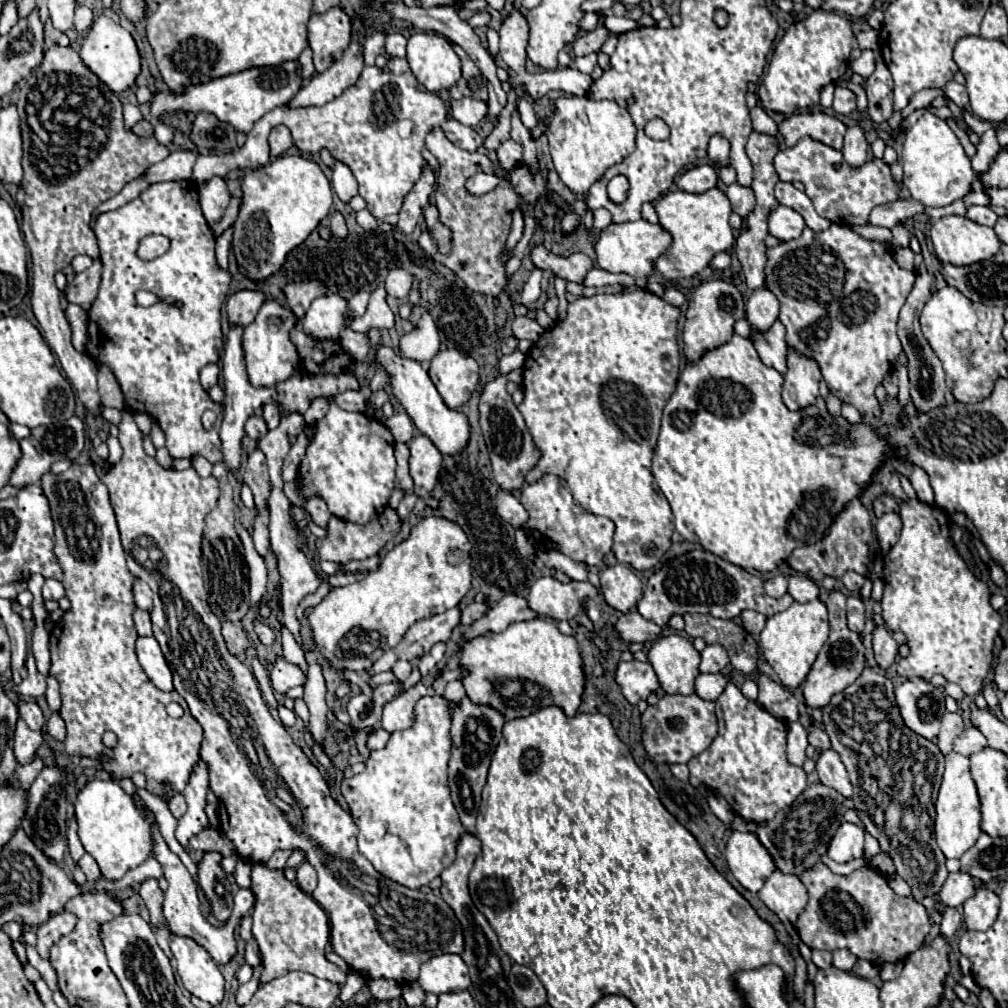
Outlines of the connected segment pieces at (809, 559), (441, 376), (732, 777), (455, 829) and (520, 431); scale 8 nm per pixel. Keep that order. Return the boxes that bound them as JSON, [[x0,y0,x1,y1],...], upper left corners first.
[[789,500,875,580],[429,350,479,410],[689,682,809,824],[341,696,465,888],[479,370,541,490]]

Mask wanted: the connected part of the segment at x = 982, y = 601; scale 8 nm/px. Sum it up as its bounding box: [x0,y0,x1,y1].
[883,500,1001,696]

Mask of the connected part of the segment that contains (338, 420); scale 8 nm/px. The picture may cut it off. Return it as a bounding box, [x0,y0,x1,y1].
[299,404,395,522]

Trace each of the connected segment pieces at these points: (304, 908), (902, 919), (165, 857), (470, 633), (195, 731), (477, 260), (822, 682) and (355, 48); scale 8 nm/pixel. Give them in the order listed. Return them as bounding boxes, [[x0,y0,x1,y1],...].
[[251,864,347,984],[797,864,931,966],[153,826,237,966],[463,594,539,640],[41,464,203,800],[417,128,519,296],[803,590,867,708],[287,44,363,108]]

